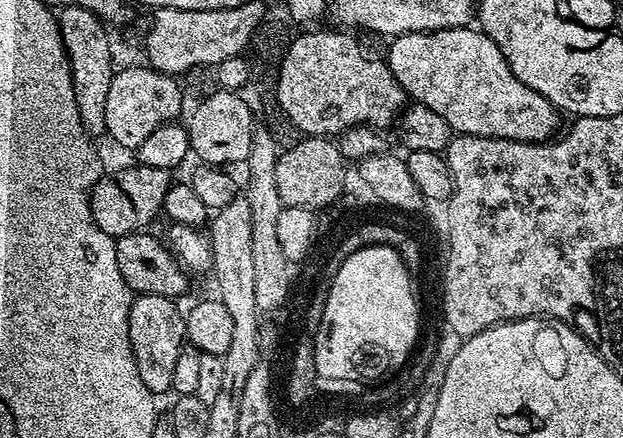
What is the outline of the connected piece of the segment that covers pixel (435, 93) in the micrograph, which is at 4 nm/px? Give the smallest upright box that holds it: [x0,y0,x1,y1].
[385,27,560,144]

